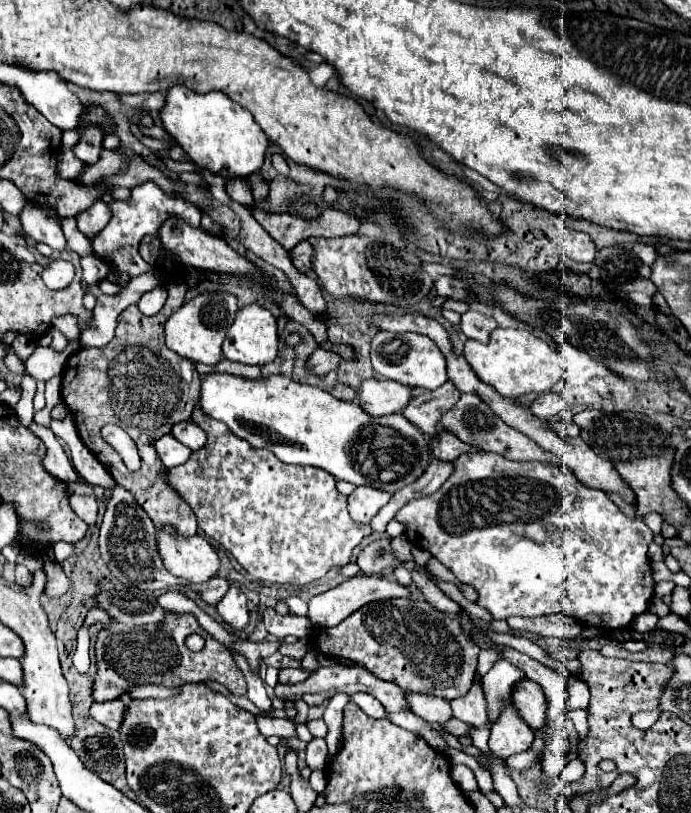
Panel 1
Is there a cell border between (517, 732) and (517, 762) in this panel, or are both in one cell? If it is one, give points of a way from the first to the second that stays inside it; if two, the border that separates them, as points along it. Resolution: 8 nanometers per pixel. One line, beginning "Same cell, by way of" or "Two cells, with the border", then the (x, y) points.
Two cells, with the border (505, 759), (509, 758), (510, 756), (513, 756), (514, 754), (519, 754), (520, 752), (526, 752), (526, 750), (529, 750), (535, 740), (535, 731)

